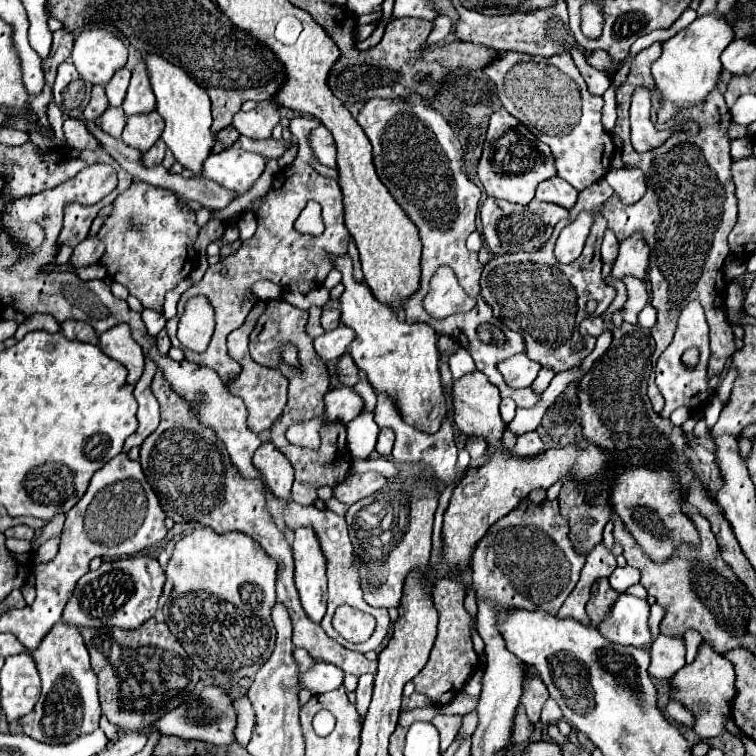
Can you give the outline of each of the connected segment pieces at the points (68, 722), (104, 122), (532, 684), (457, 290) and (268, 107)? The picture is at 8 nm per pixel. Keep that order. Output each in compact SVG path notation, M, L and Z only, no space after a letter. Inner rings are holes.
M57 623L39 645L33 655L41 677L41 697L35 709L21 719L21 729L35 741L61 745L71 743L77 737L91 733L99 727L101 707L97 695L97 673L91 669L89 651L77 627L63 627Z
M109 107L97 121L95 121L95 125L99 127L99 129L103 129L105 133L109 133L111 137L115 137L115 139L119 139L121 137L121 133L123 133L123 127L125 127L125 113L123 113L123 109L121 107Z
M525 677L521 703L523 703L523 707L527 709L527 717L529 717L533 723L539 721L541 709L543 709L543 705L545 705L547 699L549 699L549 691L547 691L547 687L543 687L541 679L539 679L539 677Z
M441 265L429 281L429 291L423 299L423 309L431 317L447 317L453 313L465 313L475 306L475 299L467 297L465 291L459 287L451 267ZM441 299L443 299L443 311L441 311Z
M271 101L259 103L253 111L239 111L233 117L233 125L245 137L269 139L273 127L279 123L279 109Z

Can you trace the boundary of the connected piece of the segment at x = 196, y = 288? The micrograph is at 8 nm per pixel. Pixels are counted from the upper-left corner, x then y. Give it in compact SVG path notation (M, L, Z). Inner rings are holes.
M295 117L291 119L291 125L289 125L289 131L293 133L293 137L297 139L297 145L299 145L299 153L295 157L295 163L291 163L289 167L281 169L279 175L275 177L273 181L273 187L271 191L267 193L267 201L261 205L261 209L257 211L257 231L255 235L245 241L241 245L241 249L233 255L229 255L229 277L225 279L221 275L221 269L223 269L223 263L215 263L215 265L209 265L205 277L201 279L199 285L193 285L189 287L181 299L179 299L177 305L177 315L167 321L165 329L169 333L169 339L175 347L181 349L181 343L175 333L177 333L178 322L183 314L183 307L185 303L195 297L195 295L205 295L213 307L215 307L215 333L213 333L213 339L209 343L209 349L205 353L191 353L187 349L183 349L185 353L185 359L191 361L191 363L197 363L197 365L203 365L203 367L209 367L213 371L219 373L219 377L223 379L223 383L229 387L237 375L241 373L241 365L229 357L227 353L227 335L237 329L247 313L259 303L257 295L251 293L251 285L261 281L261 279L267 279L267 281L273 281L277 283L279 287L285 287L285 291L299 291L299 293L309 293L317 287L321 287L323 279L327 277L327 273L331 271L331 263L327 263L327 255L329 253L335 253L335 255L343 255L347 253L347 239L349 239L349 231L345 227L345 211L343 211L343 195L341 195L341 187L337 187L337 181L333 179L327 179L323 175L319 175L311 161L315 161L315 153L309 145L309 137L311 137L311 131L317 129L321 125L319 119L315 117ZM315 199L317 203L321 203L323 207L323 221L325 221L325 231L319 235L319 237L313 237L313 235L301 235L295 231L293 223L295 219L299 217L299 213L303 211L303 207L307 205L307 201Z

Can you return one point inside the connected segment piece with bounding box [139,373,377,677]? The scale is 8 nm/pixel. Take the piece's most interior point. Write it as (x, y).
(189, 474)

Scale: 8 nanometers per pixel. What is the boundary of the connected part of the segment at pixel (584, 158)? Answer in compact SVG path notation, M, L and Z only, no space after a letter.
M507 51L501 53L501 57L491 63L485 73L495 81L503 107L517 117L541 143L551 147L558 177L571 183L577 191L583 191L605 177L617 147L601 123L603 99L589 95L587 85L569 53L541 57Z

